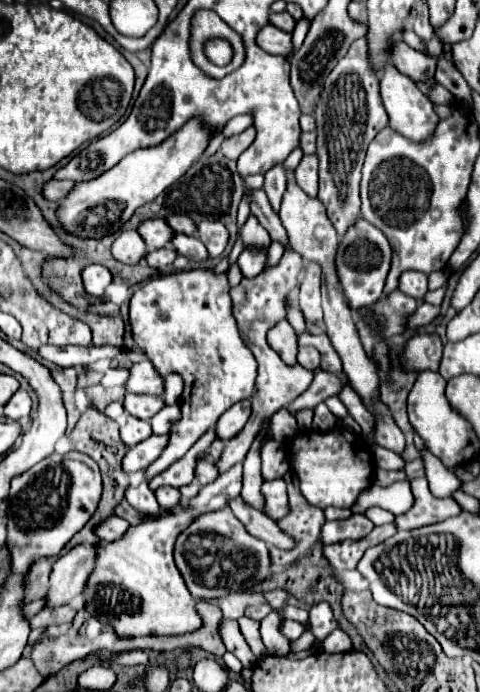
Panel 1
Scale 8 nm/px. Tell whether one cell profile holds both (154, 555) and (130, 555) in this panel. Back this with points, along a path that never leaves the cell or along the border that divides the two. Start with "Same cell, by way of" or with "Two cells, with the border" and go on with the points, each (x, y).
Same cell, by way of (142, 554)

